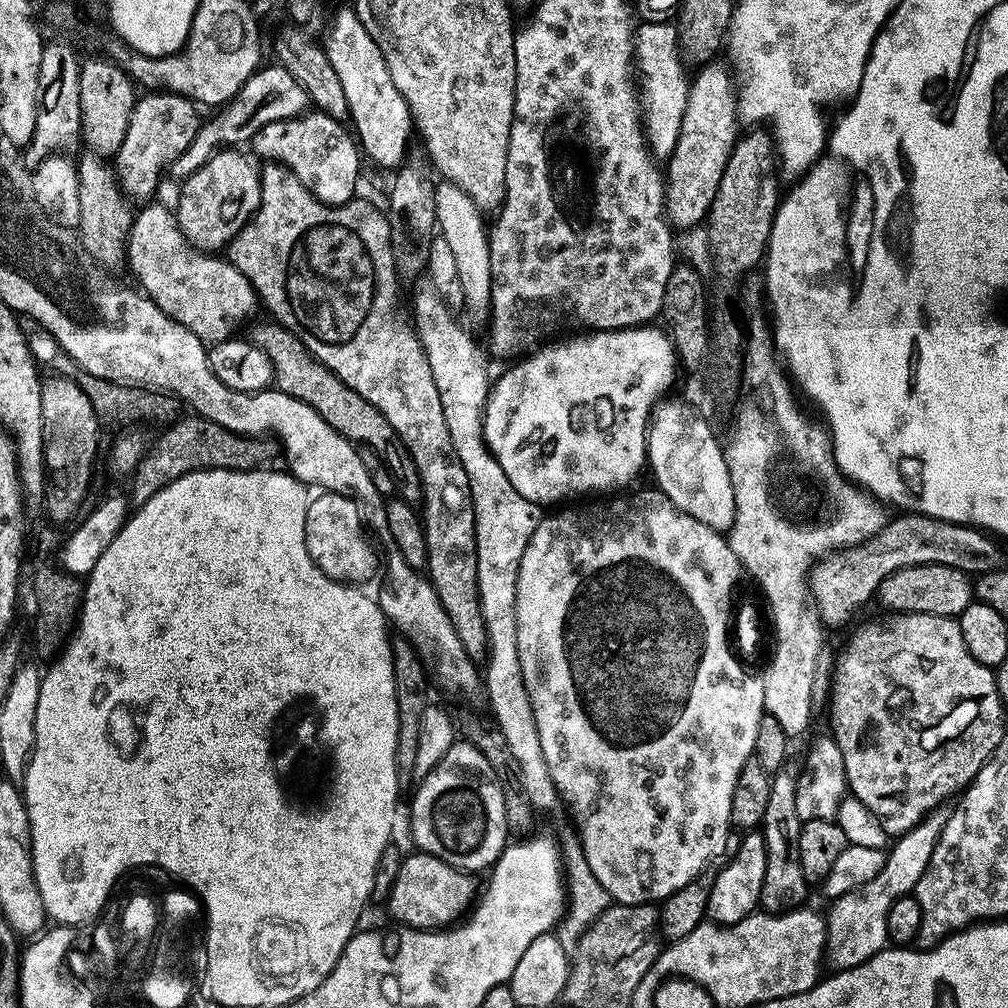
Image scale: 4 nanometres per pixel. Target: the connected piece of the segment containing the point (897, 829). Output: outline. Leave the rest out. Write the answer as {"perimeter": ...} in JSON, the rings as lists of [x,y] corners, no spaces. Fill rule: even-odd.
{"perimeter":[[[892,614],[889,620],[876,620],[873,624],[864,624],[848,640],[840,661],[836,664],[836,673],[832,676],[832,731],[830,736],[836,740],[837,746],[842,750],[842,759],[845,762],[846,778],[851,795],[859,799],[866,809],[881,823],[892,838],[899,838],[915,830],[922,821],[933,812],[943,809],[944,803],[955,797],[961,790],[966,790],[975,782],[976,775],[992,760],[992,755],[1002,746],[1006,738],[1004,732],[1004,712],[1006,706],[1000,697],[996,685],[996,672],[991,668],[982,666],[966,650],[966,638],[962,638],[962,626],[959,619],[954,617],[938,617],[934,614]],[[956,724],[971,724],[972,736],[948,736],[948,728],[956,728]]]}

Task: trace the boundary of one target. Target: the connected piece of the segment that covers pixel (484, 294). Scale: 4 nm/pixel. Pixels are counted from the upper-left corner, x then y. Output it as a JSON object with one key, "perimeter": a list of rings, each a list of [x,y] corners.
{"perimeter":[[[444,182],[436,189],[439,235],[450,242],[456,255],[458,270],[462,277],[464,308],[476,320],[487,321],[492,314],[492,255],[490,254],[490,232],[484,228],[485,213],[458,186]]]}

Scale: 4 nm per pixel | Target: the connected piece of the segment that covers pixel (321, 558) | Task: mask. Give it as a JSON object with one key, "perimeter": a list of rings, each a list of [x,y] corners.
{"perimeter":[[[321,493],[309,503],[306,518],[306,544],[311,560],[329,580],[364,588],[368,582],[368,566],[381,565],[379,551],[370,544],[363,511],[348,496]]]}

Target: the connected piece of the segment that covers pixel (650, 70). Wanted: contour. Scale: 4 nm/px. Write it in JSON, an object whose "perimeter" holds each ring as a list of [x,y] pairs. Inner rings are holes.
{"perimeter":[[[644,22],[635,29],[635,67],[638,69],[638,92],[642,97],[642,123],[649,149],[657,161],[671,160],[682,134],[688,99],[692,90],[690,72],[684,69],[685,57],[680,46],[680,34],[671,23]]]}

